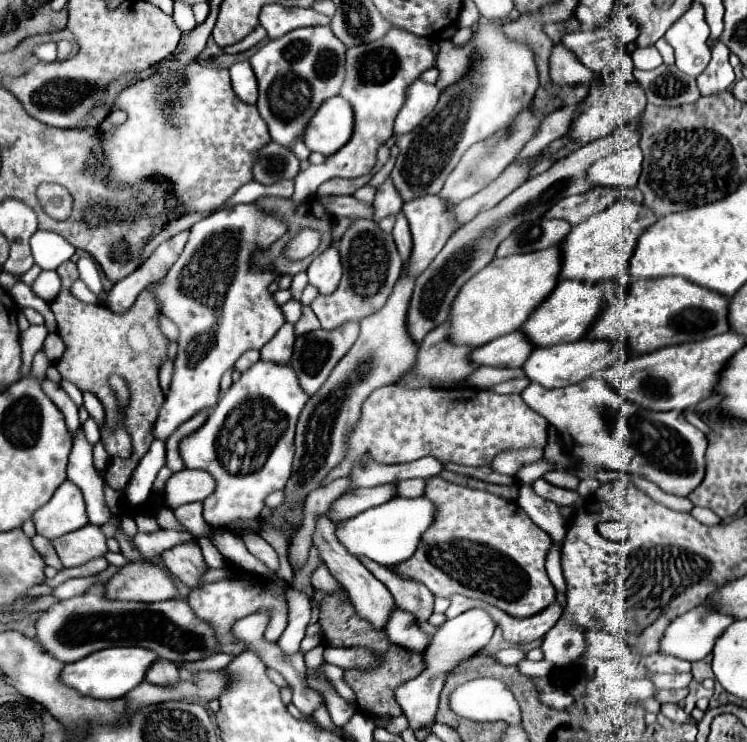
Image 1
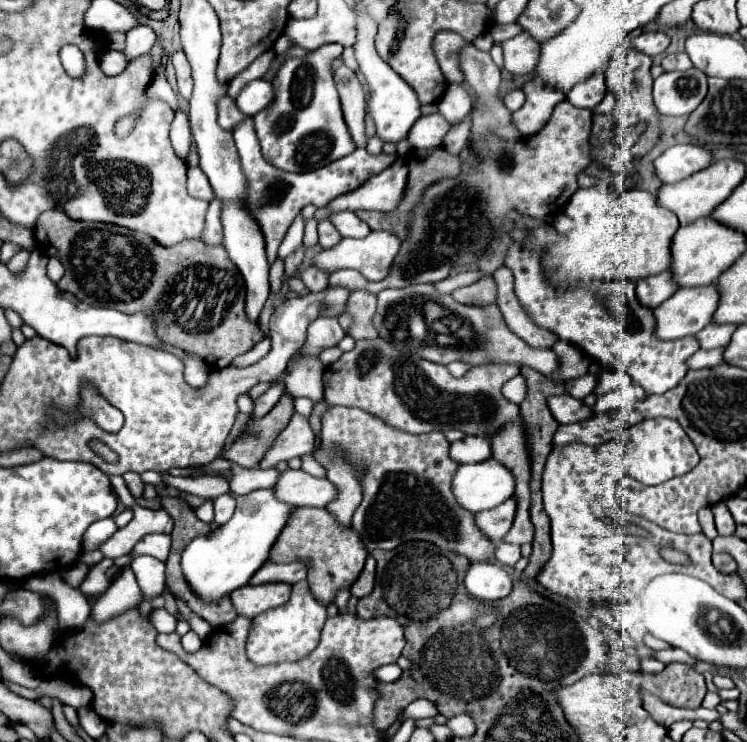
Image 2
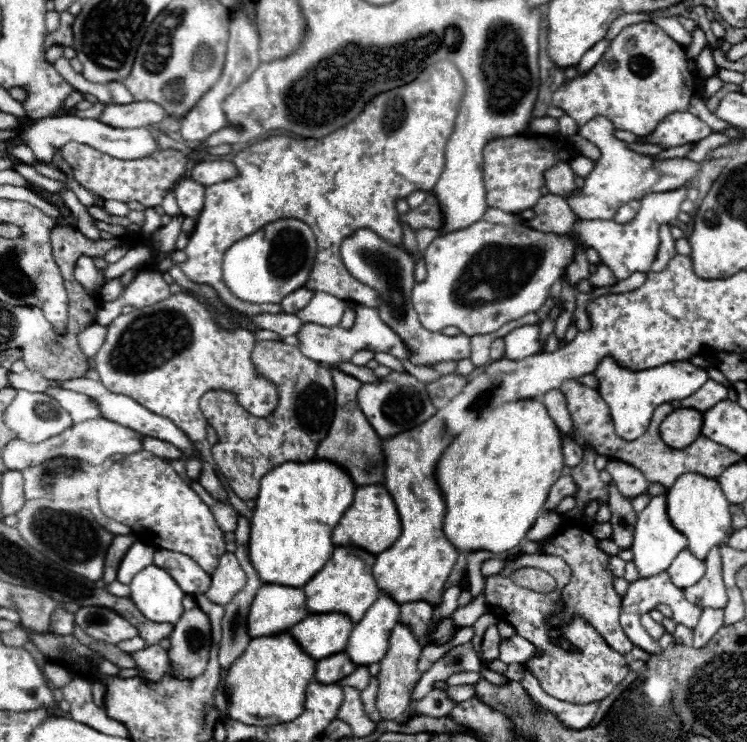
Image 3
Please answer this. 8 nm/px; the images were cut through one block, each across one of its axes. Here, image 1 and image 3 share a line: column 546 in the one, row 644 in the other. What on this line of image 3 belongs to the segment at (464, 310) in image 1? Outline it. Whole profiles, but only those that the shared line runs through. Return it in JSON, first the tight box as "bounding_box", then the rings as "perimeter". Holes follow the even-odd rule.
{"bounding_box":[224,632,316,726],"perimeter":[[[288,632],[268,638],[252,638],[248,650],[230,666],[224,678],[228,716],[242,724],[272,726],[298,718],[304,712],[304,692],[314,680],[316,660],[312,660],[292,640]]]}

